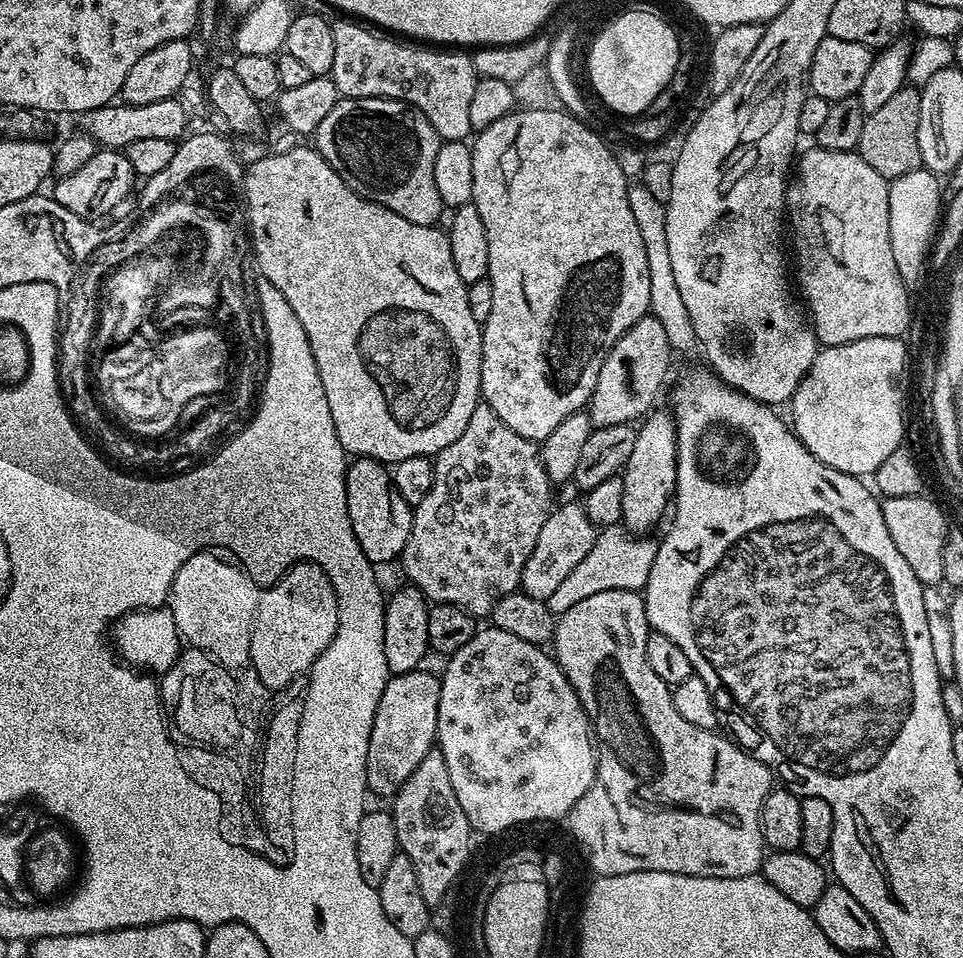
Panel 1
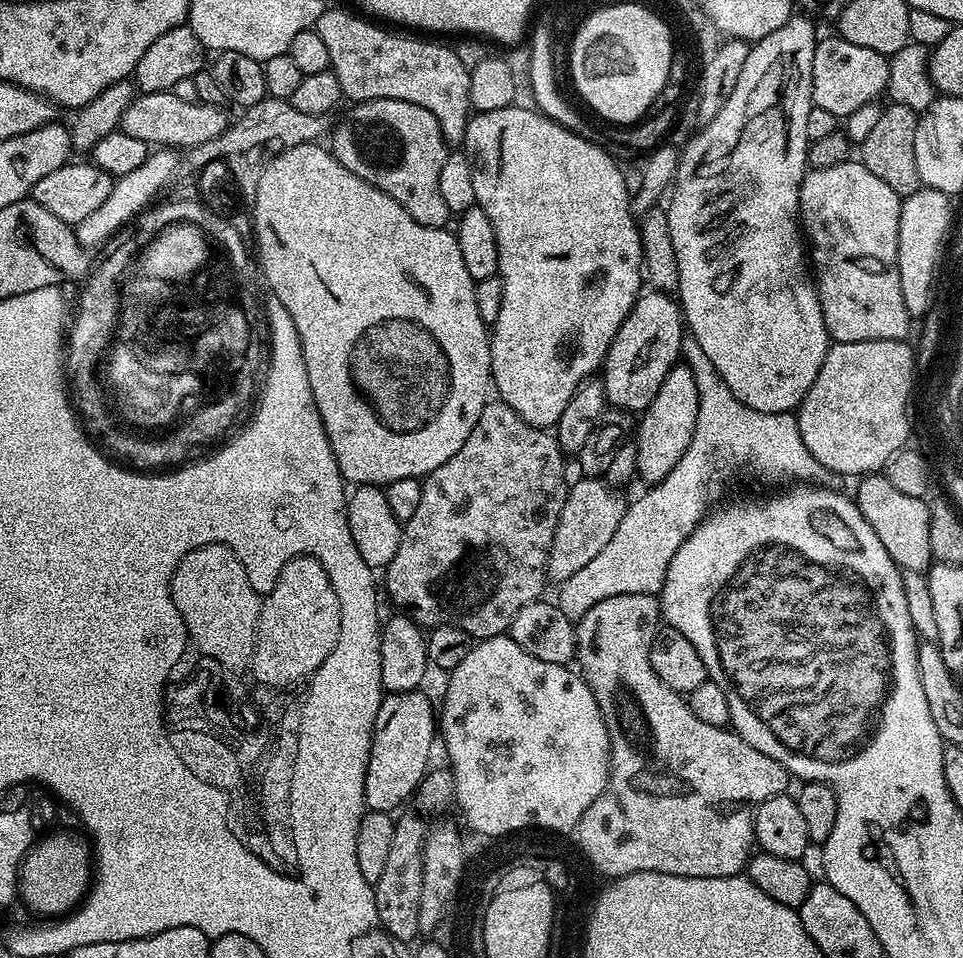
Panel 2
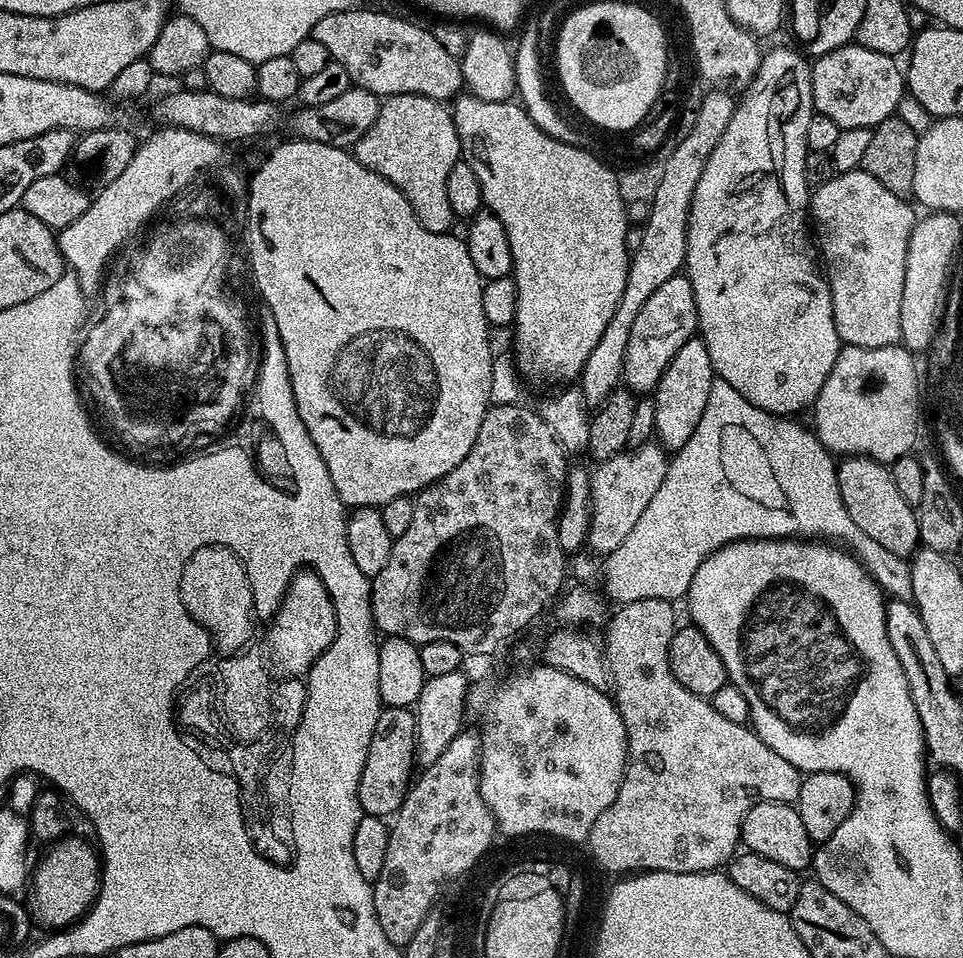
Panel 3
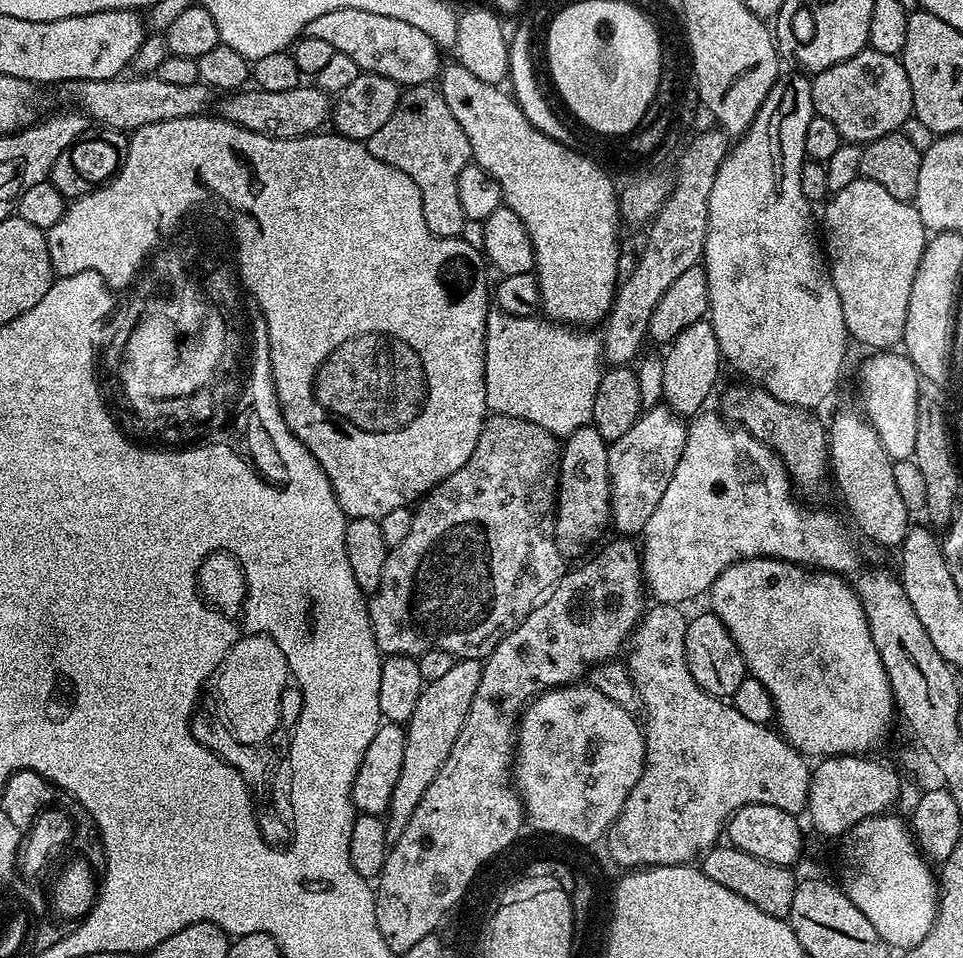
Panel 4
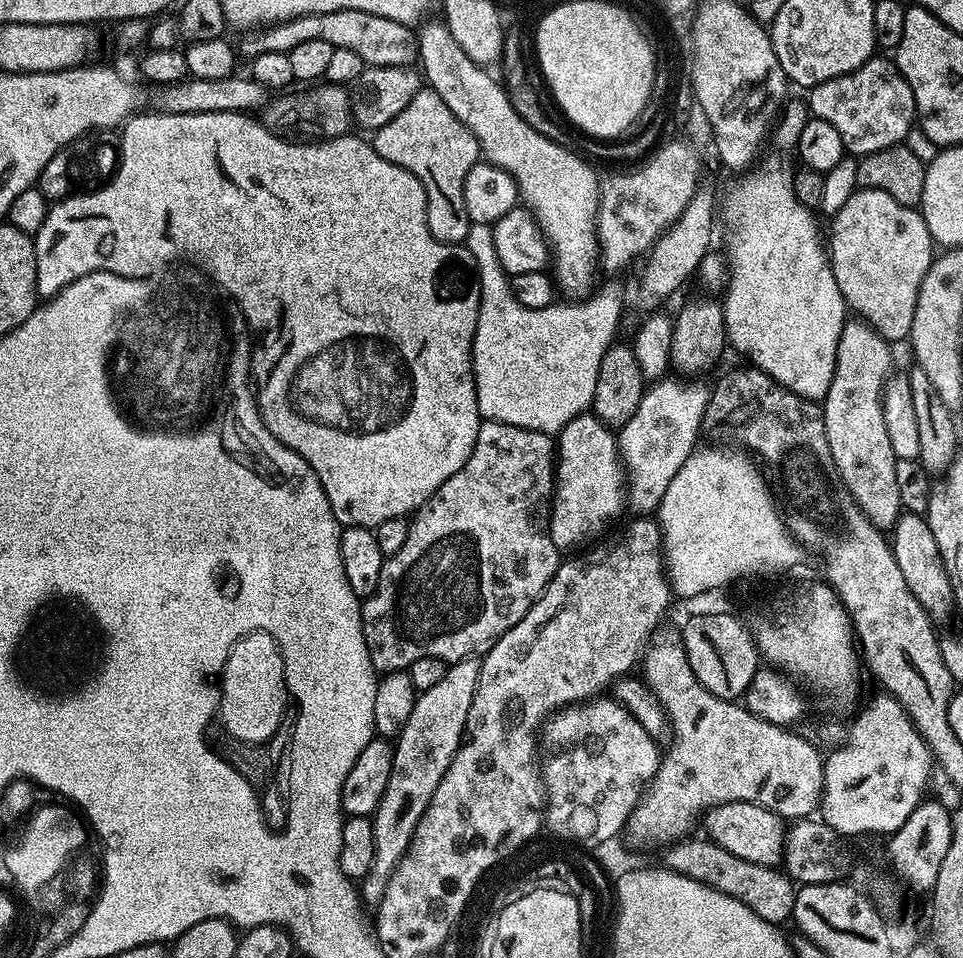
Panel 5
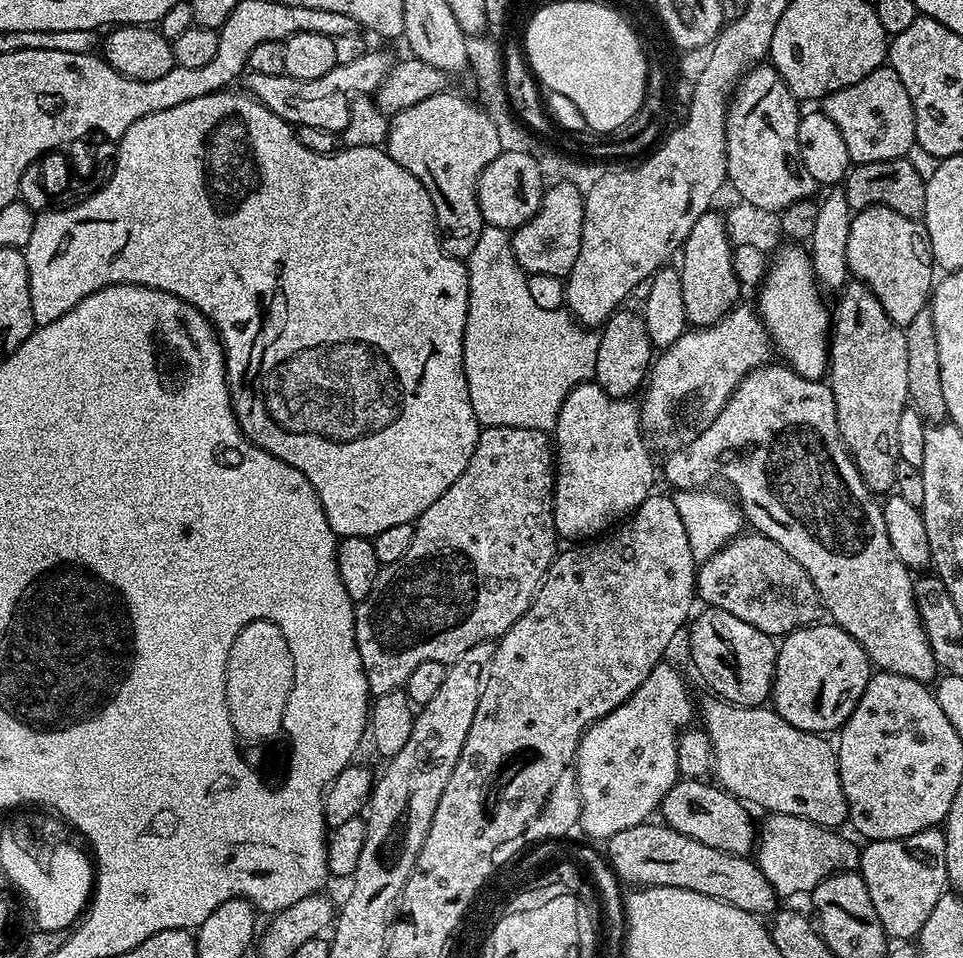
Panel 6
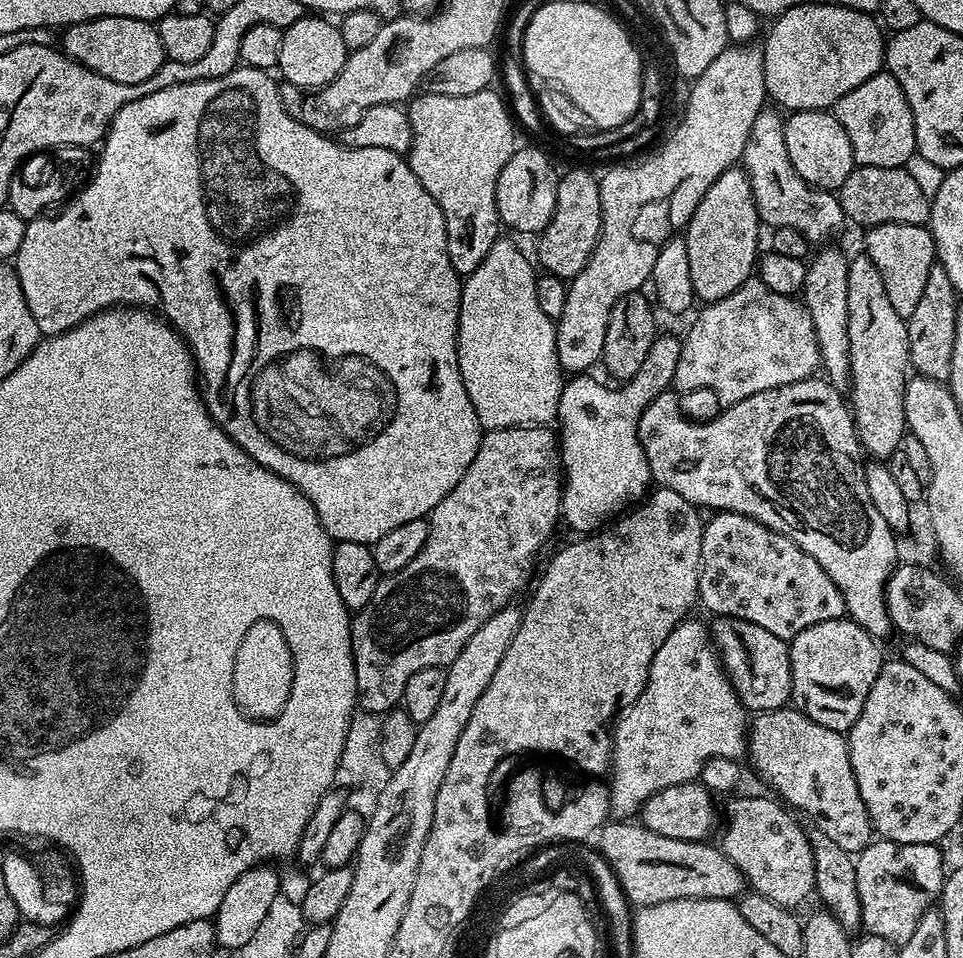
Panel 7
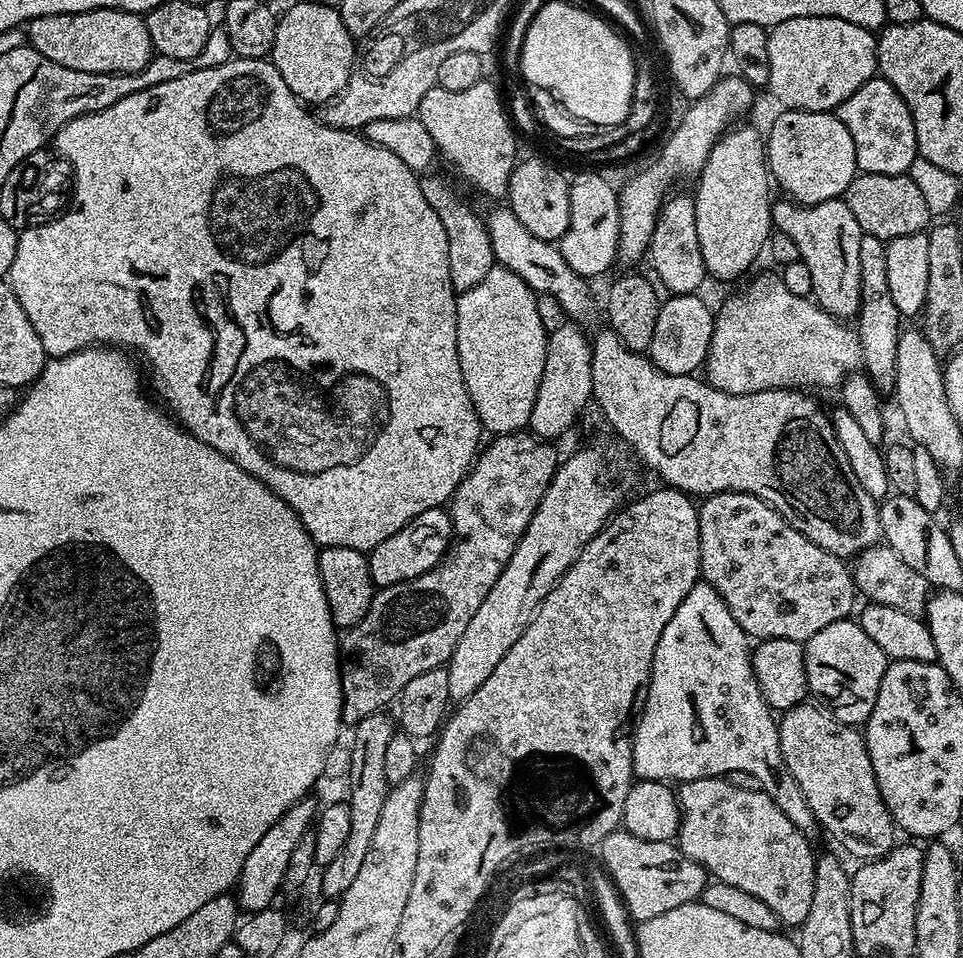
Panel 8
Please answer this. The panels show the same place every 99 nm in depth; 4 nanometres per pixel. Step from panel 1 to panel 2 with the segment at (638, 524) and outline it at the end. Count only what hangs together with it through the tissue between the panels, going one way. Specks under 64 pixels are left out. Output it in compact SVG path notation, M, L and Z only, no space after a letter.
M686 366L672 368L670 374L666 374L658 394L654 394L654 402L650 402L650 406L644 409L639 417L638 427L634 432L634 441L637 446L636 470L639 479L645 480L645 485L656 484L666 478L666 474L670 474L670 470L674 470L674 466L678 466L678 458L682 458L682 454L686 454L686 450L690 446L690 438L694 438L694 426L697 418L698 386L694 382L694 374Z

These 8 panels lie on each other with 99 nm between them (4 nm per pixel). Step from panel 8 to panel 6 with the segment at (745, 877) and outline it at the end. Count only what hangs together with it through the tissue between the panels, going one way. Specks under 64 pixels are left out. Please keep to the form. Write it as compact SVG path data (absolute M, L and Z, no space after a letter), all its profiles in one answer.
M773 812L763 817L764 825L761 823L758 828L758 843L754 849L754 859L756 864L766 874L766 882L774 886L777 897L800 896L812 893L820 883L828 876L835 876L837 872L845 870L856 870L860 867L861 849L856 848L852 840L847 840L844 836L839 836L839 831L823 828L820 824L810 822L806 818L798 818L790 814Z

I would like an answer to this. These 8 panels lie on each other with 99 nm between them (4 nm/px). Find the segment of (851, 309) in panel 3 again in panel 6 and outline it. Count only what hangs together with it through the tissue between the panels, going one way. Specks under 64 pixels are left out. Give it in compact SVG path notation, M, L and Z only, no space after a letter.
M886 206L861 208L850 222L850 238L846 238L846 258L849 273L876 295L878 302L882 302L882 310L886 310L888 317L896 324L903 326L914 322L915 316L929 307L934 287L934 264L932 247L928 244L928 232L921 221L906 218L898 214L898 210L890 210Z

